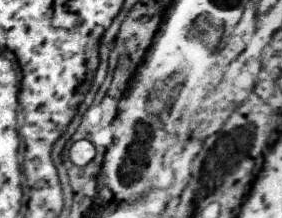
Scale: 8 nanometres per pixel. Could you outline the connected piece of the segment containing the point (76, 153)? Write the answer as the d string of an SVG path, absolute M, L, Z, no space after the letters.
M79 139L79 141L75 141L73 145L71 145L71 149L69 149L69 157L71 157L71 161L75 163L75 165L87 165L89 161L93 161L93 157L95 157L95 147L93 147L93 143L91 141L87 141L87 139Z

